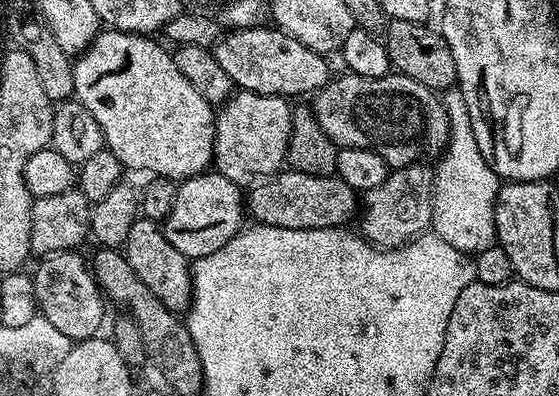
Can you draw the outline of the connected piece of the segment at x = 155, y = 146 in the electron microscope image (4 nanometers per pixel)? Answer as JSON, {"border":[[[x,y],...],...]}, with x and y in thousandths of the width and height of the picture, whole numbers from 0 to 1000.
{"border":[[[199,71],[181,73],[165,111],[131,154],[132,247],[175,303],[191,379],[204,384],[231,432],[267,429],[281,449],[306,449],[320,465],[333,449],[367,437],[381,417],[386,288],[381,260],[354,242],[347,212],[318,182],[308,136],[279,109],[281,98],[254,86],[227,86]]]}

